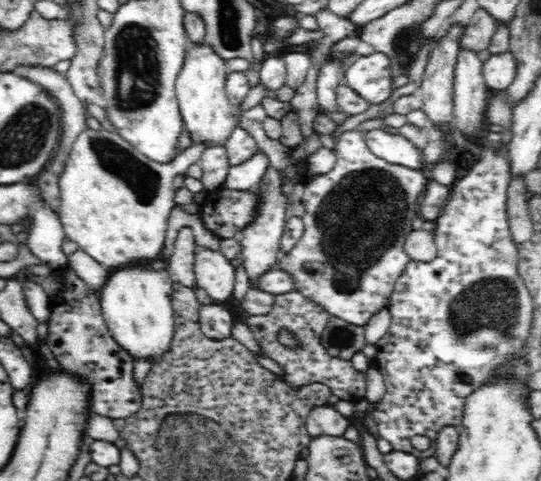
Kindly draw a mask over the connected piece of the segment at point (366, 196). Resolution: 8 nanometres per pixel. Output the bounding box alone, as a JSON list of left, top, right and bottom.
[275,131,429,326]

